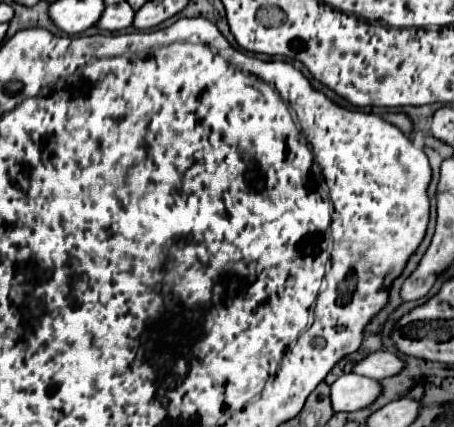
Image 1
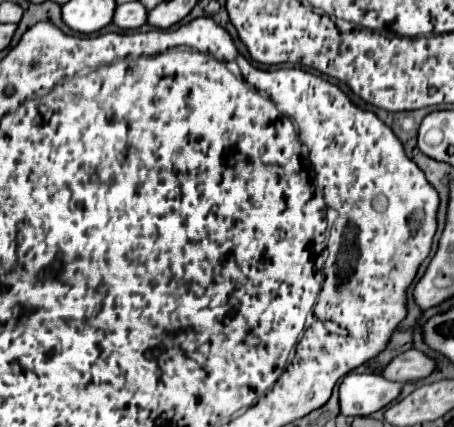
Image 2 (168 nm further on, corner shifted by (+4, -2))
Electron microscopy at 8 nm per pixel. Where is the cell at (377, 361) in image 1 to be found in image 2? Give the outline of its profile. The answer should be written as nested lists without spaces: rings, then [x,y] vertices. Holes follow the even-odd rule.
[[[406,350],[400,356],[392,358],[392,362],[386,364],[384,370],[380,370],[380,376],[404,384],[426,378],[428,372],[432,370],[434,370],[434,360],[430,360],[426,354],[418,350]]]

